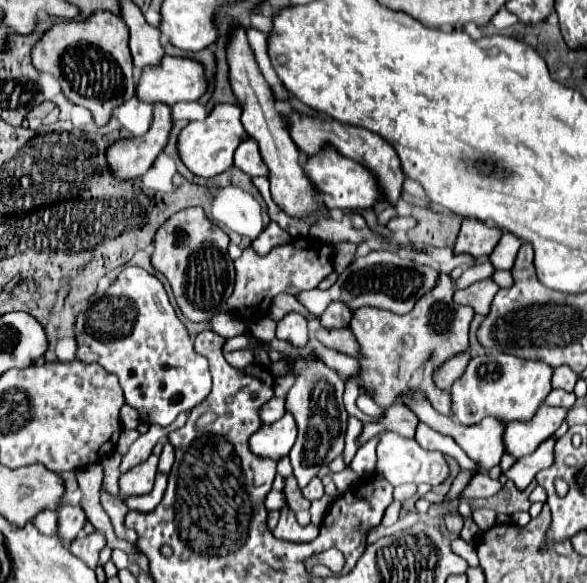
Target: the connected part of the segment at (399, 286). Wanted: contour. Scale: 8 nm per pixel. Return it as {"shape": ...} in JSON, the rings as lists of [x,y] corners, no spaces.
{"shape":[[[377,250],[377,252],[369,252],[363,258],[355,258],[353,264],[339,276],[339,280],[329,290],[323,292],[315,288],[315,290],[297,294],[297,298],[315,316],[321,316],[331,300],[341,300],[351,310],[357,310],[361,306],[373,306],[373,308],[395,312],[395,314],[407,314],[413,310],[415,302],[425,292],[429,292],[429,288],[435,286],[437,276],[439,276],[437,270],[433,270],[431,266],[417,264],[407,252],[397,254],[397,252]]]}

